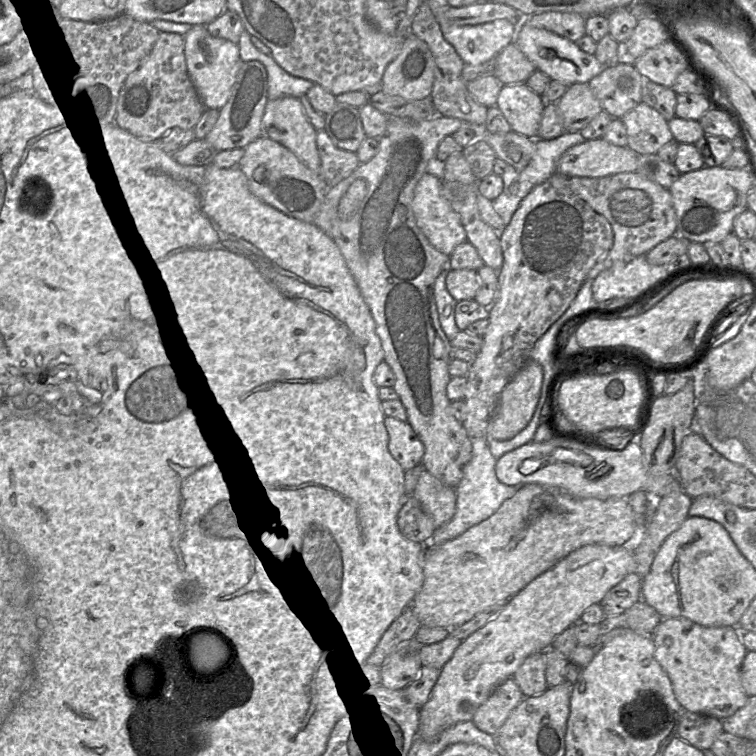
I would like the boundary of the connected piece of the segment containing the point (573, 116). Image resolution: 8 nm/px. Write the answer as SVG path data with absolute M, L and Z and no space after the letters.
M587 83L568 85L556 102L566 132L580 132L603 109Z

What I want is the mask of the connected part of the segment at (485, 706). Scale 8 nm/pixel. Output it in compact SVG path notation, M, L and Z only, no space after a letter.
M512 676L499 684L476 709L472 721L480 730L495 735L523 698L524 695Z

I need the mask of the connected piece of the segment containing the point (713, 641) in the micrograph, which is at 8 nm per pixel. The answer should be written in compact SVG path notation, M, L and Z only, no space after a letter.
M683 617L663 618L653 635L653 641L655 658L670 678L674 694L685 710L723 720L746 704L749 696L742 685L741 670L748 650L737 627L707 627Z

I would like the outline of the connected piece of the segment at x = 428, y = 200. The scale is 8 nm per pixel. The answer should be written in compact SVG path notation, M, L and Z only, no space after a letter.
M428 172L425 173L414 189L412 210L418 227L427 237L429 243L438 251L450 256L459 244L467 240L467 235L460 215L441 195L441 187L441 179Z

